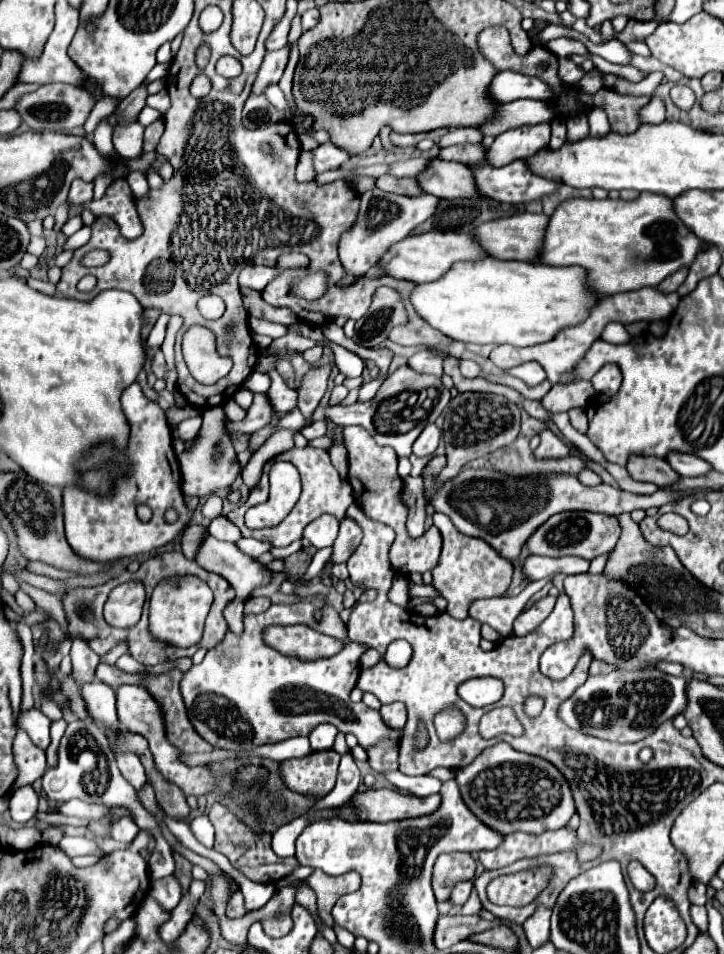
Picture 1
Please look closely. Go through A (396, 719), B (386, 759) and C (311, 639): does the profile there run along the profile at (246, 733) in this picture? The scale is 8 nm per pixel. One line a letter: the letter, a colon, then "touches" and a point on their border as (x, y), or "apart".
A: touches (387, 725)
B: touches (381, 740)
C: touches (296, 655)

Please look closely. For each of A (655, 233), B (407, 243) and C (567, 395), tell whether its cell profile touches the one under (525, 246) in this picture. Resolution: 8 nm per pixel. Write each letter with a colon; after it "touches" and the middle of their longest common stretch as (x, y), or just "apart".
A: touches (541, 239)
B: touches (478, 244)
C: apart

